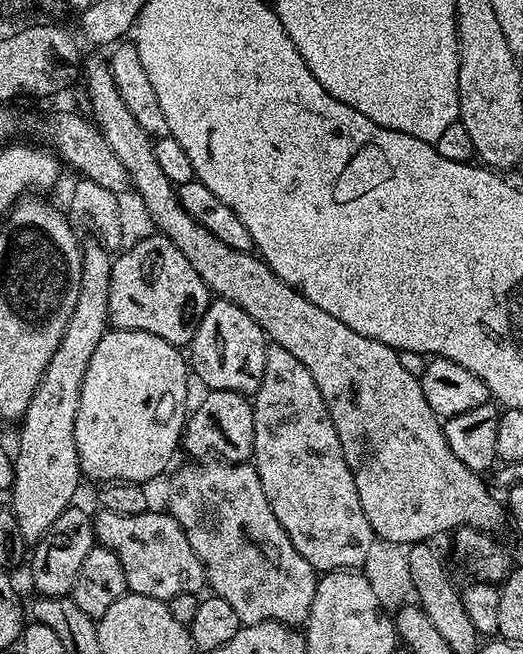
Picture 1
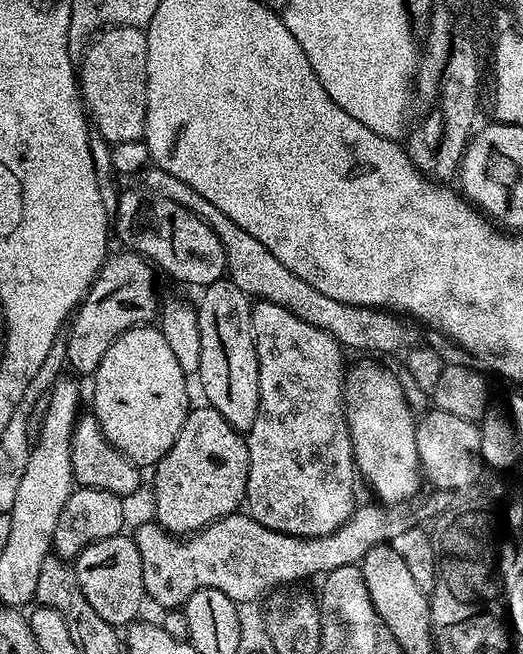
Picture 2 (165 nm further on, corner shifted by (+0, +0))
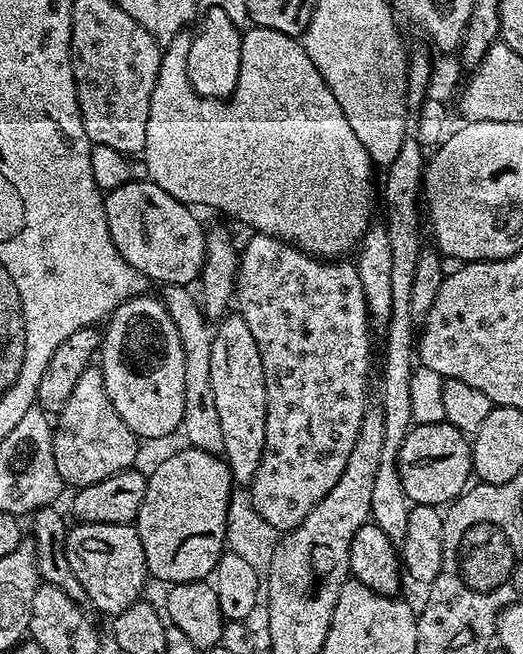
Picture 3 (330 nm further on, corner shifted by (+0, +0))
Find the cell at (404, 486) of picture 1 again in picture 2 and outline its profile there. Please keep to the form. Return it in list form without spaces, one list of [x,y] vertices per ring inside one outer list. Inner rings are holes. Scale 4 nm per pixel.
[[[368,358],[364,364],[364,384],[356,384],[356,379],[359,378],[360,372],[356,368],[349,367],[344,377],[344,403],[346,405],[346,415],[348,417],[348,433],[352,435],[352,455],[356,457],[356,467],[359,475],[368,479],[368,484],[377,492],[379,499],[385,505],[400,506],[404,503],[403,500],[408,500],[420,488],[420,480],[422,484],[422,469],[420,467],[420,459],[418,458],[418,442],[416,441],[416,421],[418,419],[417,413],[412,413],[412,408],[407,404],[408,396],[404,393],[404,388],[400,385],[400,380],[388,368],[383,368],[380,364],[375,364],[375,359]]]

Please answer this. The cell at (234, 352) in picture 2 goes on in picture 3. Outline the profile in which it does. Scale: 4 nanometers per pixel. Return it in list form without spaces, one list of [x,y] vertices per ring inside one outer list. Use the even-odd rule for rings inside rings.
[[[229,314],[215,325],[210,346],[210,382],[214,386],[214,399],[218,401],[218,419],[222,422],[222,453],[232,471],[237,485],[251,485],[258,474],[258,462],[262,462],[262,450],[266,442],[266,378],[262,370],[262,354],[258,354],[258,342],[250,334],[250,326],[239,314]]]

